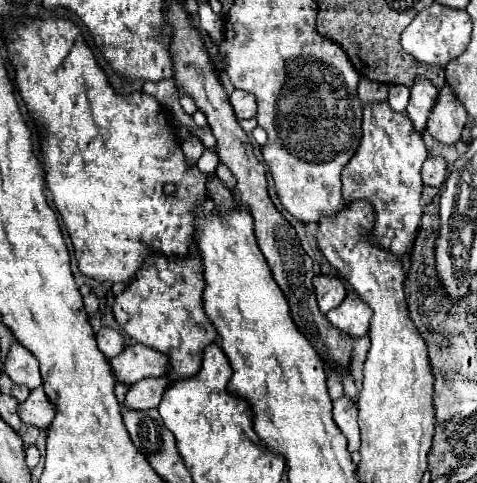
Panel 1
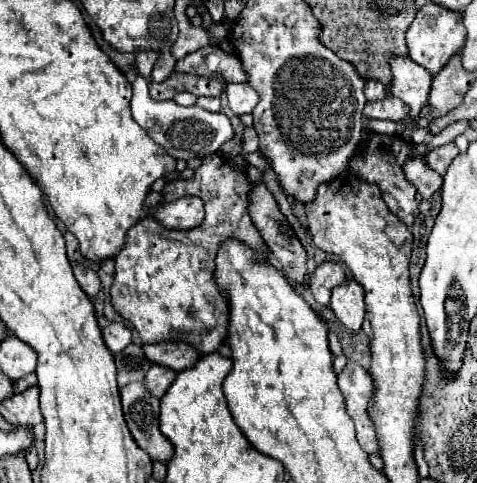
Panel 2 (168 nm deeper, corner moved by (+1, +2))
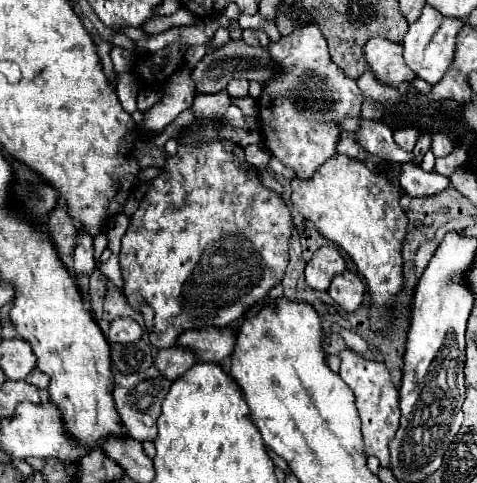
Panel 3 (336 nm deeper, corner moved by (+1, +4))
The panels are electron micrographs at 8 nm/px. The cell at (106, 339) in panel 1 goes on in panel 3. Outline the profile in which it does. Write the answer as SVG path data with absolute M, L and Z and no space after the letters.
M114 319L110 323L110 343L134 343L142 337L142 327L134 319Z

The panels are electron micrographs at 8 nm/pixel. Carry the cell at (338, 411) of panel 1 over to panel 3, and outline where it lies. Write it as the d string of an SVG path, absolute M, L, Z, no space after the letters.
M346 349L340 355L340 377L342 381L354 391L356 397L356 409L362 421L362 439L364 439L364 453L378 457L382 467L390 465L390 453L388 453L388 443L394 437L398 429L398 419L400 419L400 409L398 409L398 389L394 387L390 373L384 363L380 361L370 361L364 359L362 355Z

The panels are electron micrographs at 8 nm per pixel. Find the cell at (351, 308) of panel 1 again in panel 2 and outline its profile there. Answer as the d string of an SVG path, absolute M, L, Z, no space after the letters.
M346 281L332 291L330 309L346 329L360 331L364 319L364 289L356 281Z

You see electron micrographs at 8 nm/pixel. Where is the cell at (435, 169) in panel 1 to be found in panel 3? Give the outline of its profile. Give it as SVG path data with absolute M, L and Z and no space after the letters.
M444 133L432 135L432 153L436 157L446 157L452 149L454 149L454 145L452 145L452 139L448 135L444 135Z

